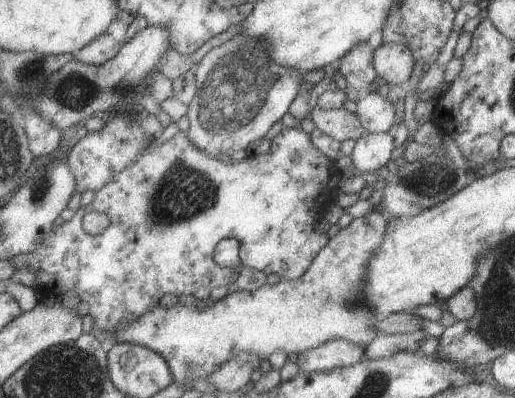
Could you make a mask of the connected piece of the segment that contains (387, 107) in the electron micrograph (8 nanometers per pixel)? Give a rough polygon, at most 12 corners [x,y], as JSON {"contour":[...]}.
{"contour":[[374,90],[355,103],[367,133],[388,132],[395,107]]}

